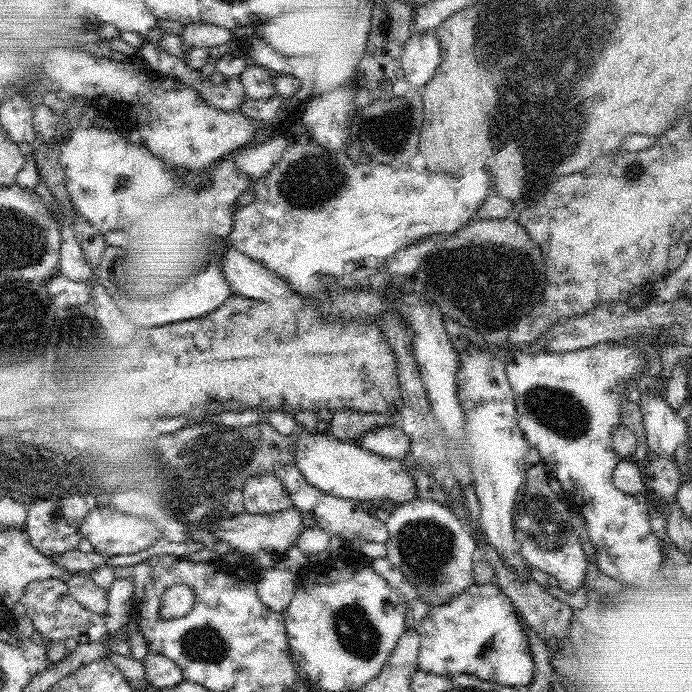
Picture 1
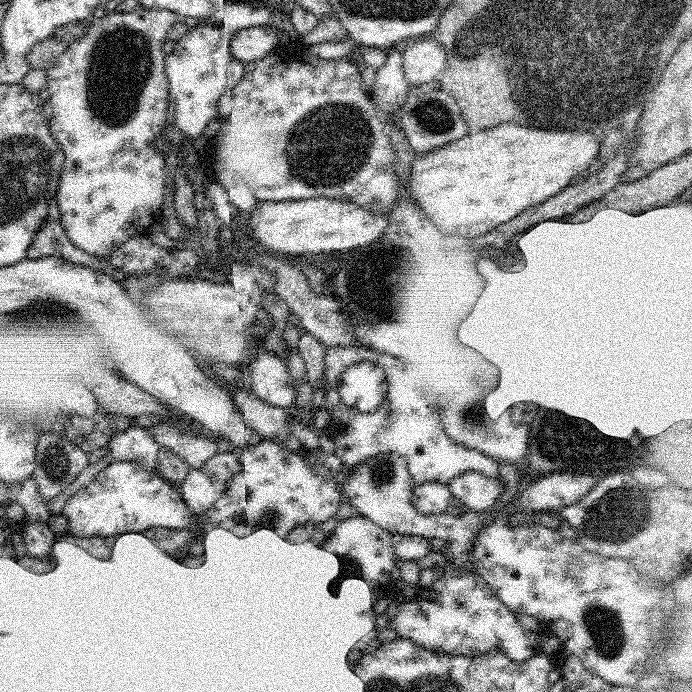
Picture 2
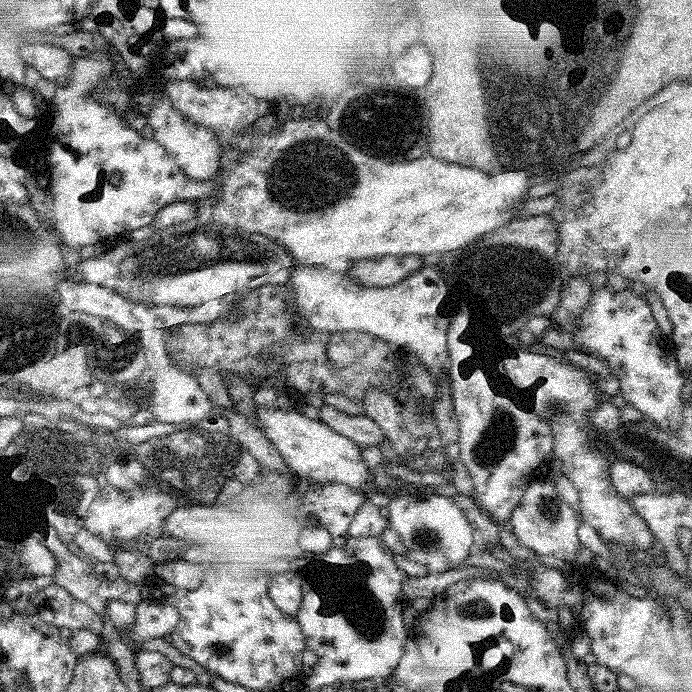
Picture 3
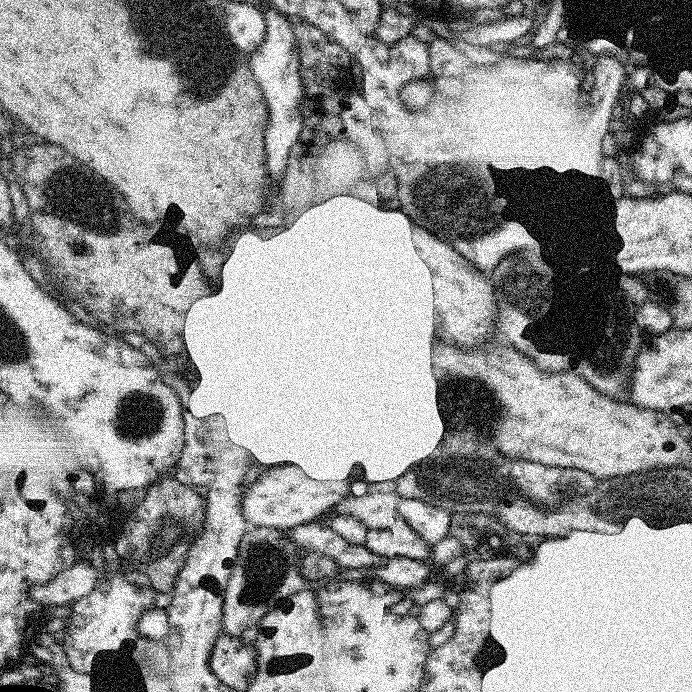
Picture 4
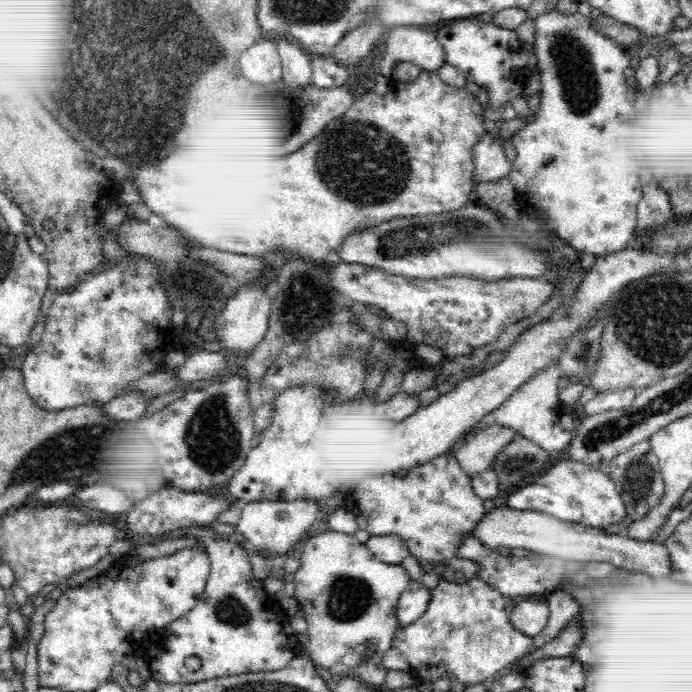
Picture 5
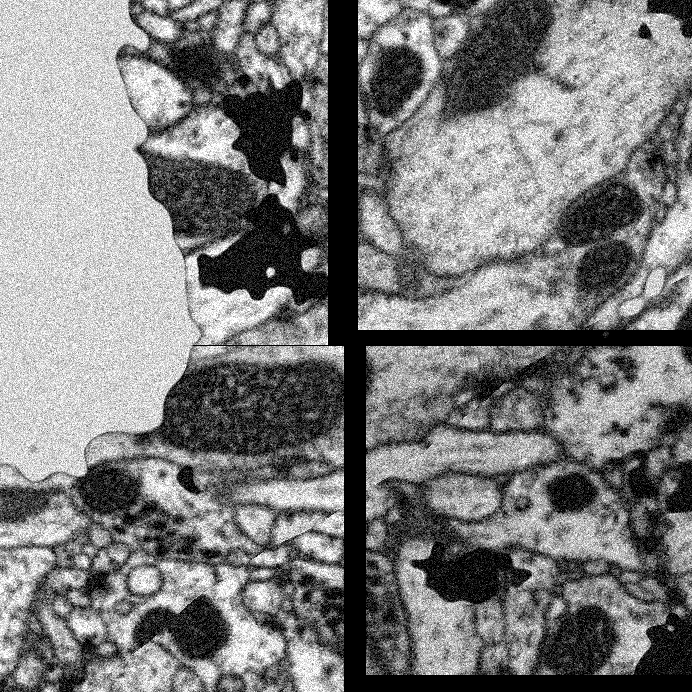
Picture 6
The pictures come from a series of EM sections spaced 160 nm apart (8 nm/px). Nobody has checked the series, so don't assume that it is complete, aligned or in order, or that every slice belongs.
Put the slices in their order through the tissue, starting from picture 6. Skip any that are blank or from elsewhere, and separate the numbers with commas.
6, 4, 1, 3, 5, 2

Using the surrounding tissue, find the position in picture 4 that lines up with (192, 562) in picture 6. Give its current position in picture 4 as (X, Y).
(483, 567)

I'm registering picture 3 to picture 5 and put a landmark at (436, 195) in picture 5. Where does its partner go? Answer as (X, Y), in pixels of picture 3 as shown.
(240, 202)

